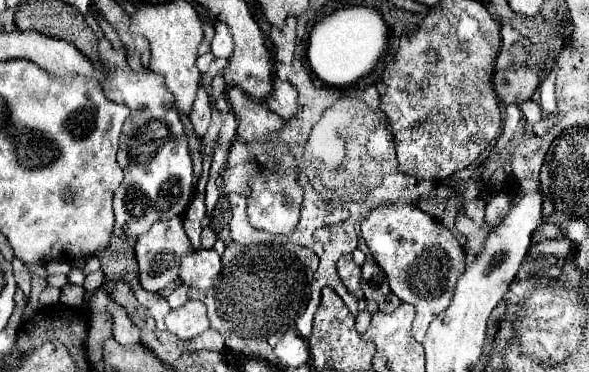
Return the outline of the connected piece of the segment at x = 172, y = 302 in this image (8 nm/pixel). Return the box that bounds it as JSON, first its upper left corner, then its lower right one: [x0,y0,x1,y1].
[167,286,187,310]

